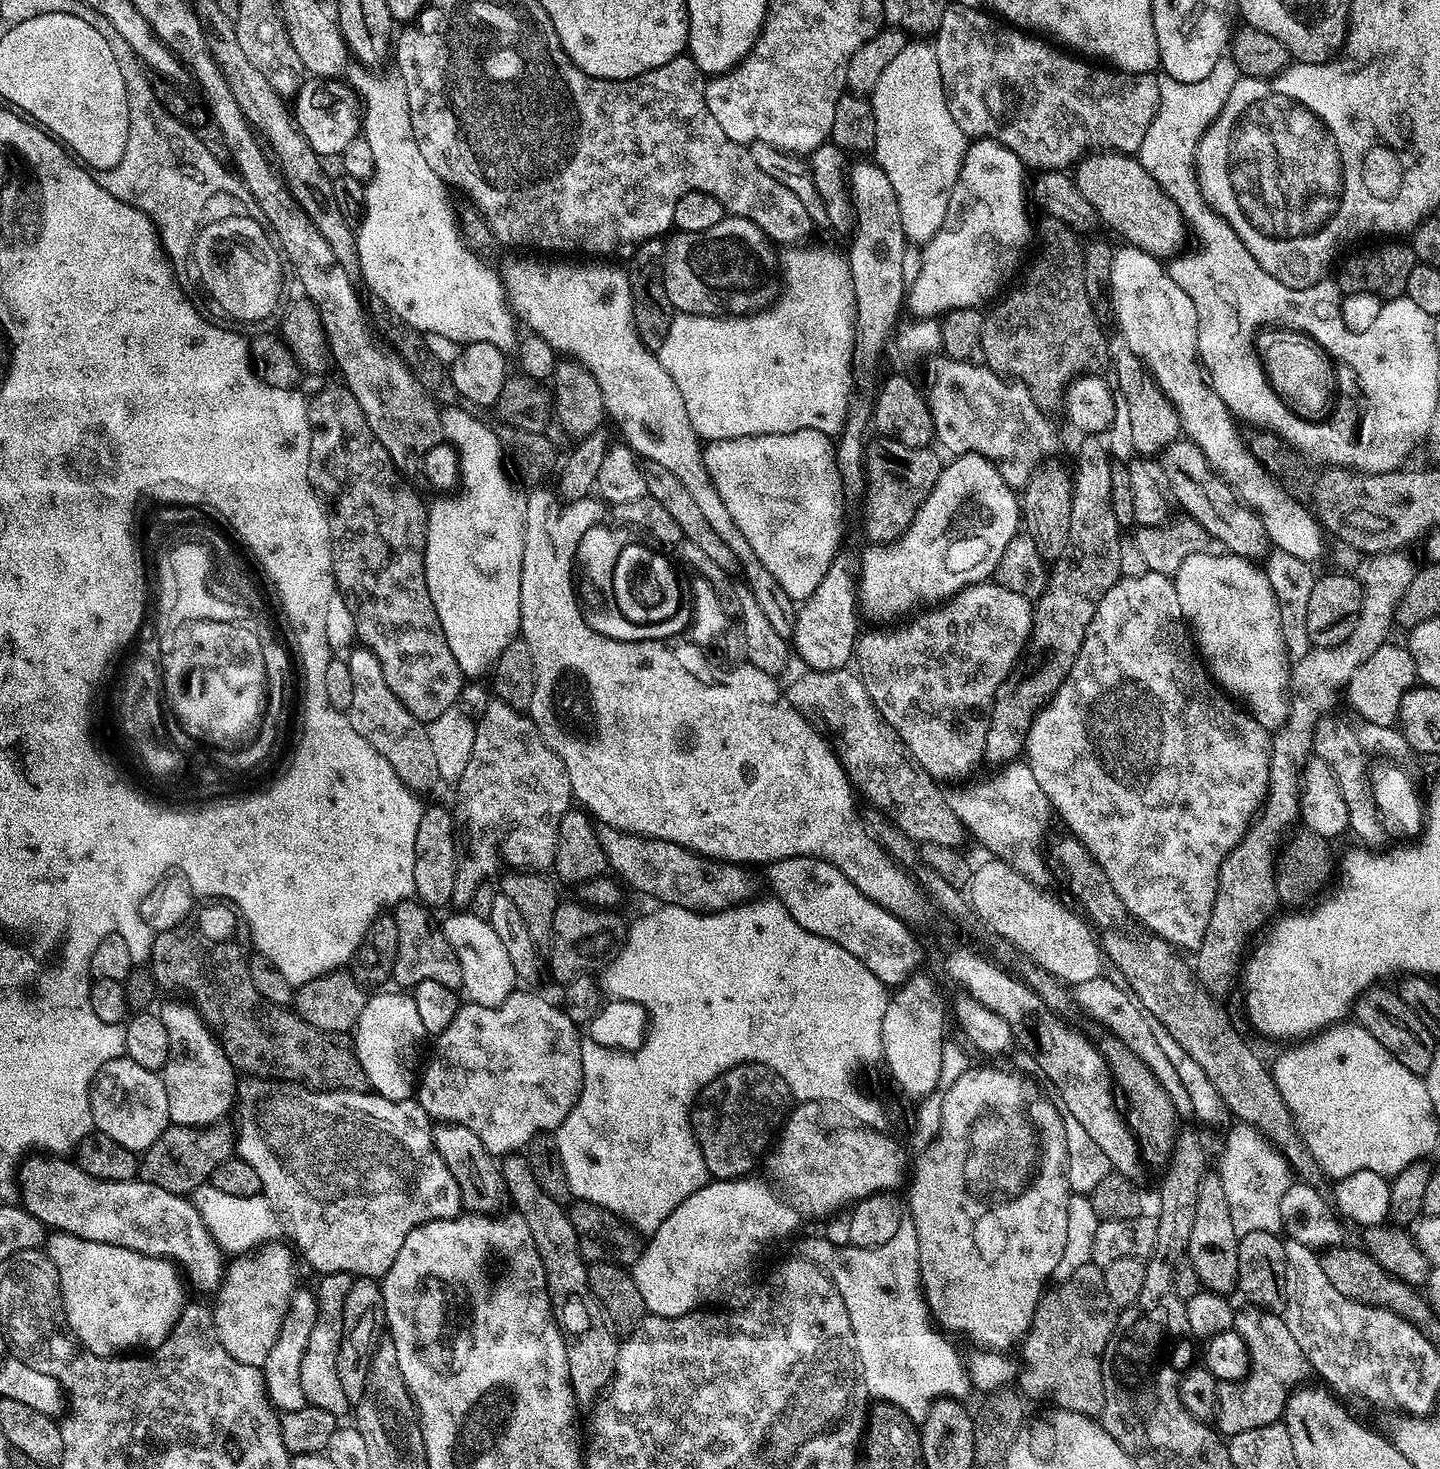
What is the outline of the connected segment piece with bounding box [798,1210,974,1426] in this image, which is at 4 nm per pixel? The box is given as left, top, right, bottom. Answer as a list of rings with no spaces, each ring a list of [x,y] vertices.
[[[904,1211],[902,1219],[898,1224],[898,1233],[894,1234],[890,1241],[884,1242],[882,1246],[874,1248],[854,1247],[849,1244],[842,1244],[842,1246],[818,1236],[808,1236],[800,1242],[800,1252],[798,1252],[799,1259],[810,1261],[812,1265],[818,1265],[820,1269],[826,1273],[827,1276],[836,1285],[839,1294],[842,1295],[842,1300],[846,1304],[847,1314],[850,1315],[851,1329],[854,1330],[856,1356],[860,1362],[860,1373],[864,1380],[864,1386],[869,1395],[873,1399],[880,1399],[885,1403],[898,1405],[908,1417],[911,1418],[918,1426],[922,1426],[927,1420],[933,1405],[937,1400],[941,1399],[957,1399],[964,1400],[969,1393],[972,1394],[974,1387],[972,1378],[969,1375],[967,1363],[964,1358],[961,1358],[955,1346],[949,1341],[951,1340],[943,1331],[934,1327],[931,1315],[928,1310],[928,1304],[924,1300],[923,1289],[920,1286],[920,1259],[918,1258],[918,1232],[917,1226],[914,1224],[914,1218],[909,1211]]]

